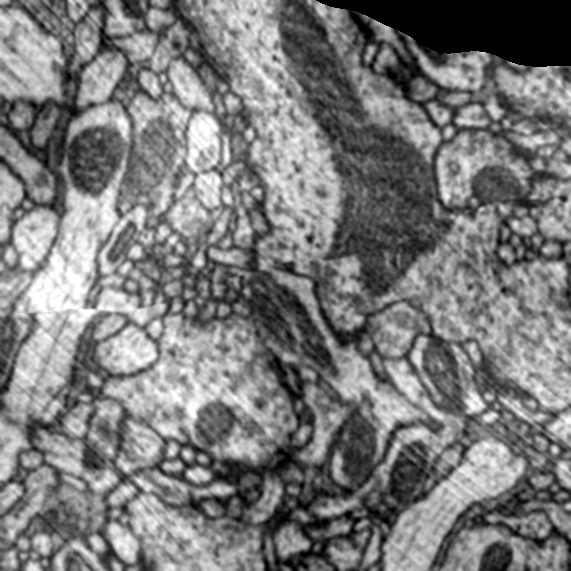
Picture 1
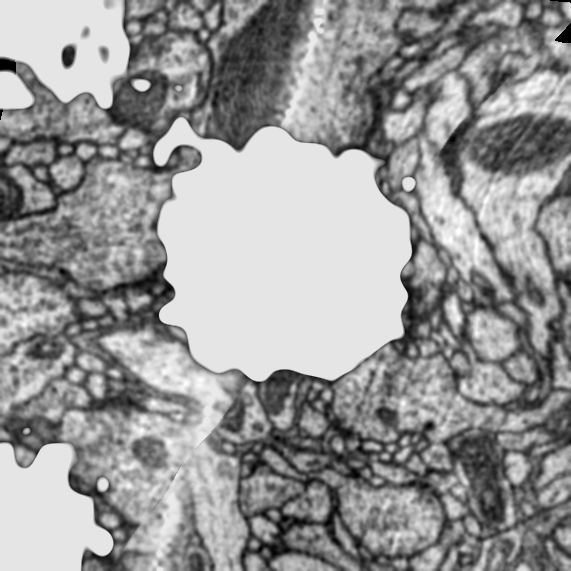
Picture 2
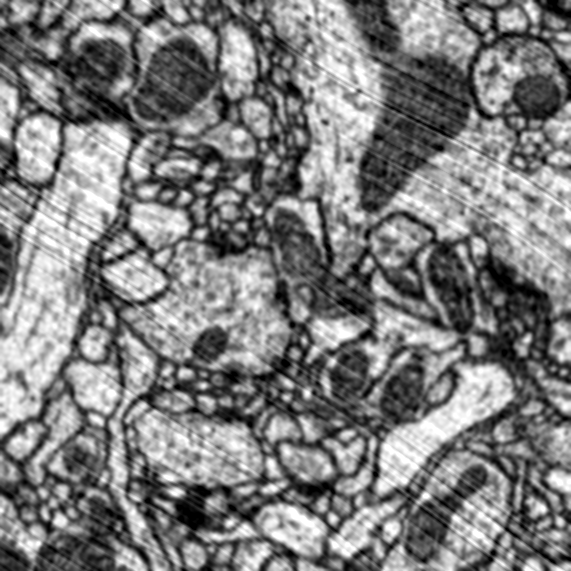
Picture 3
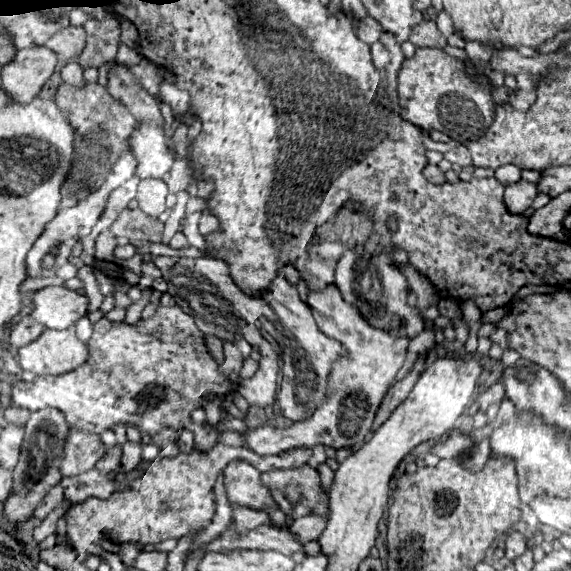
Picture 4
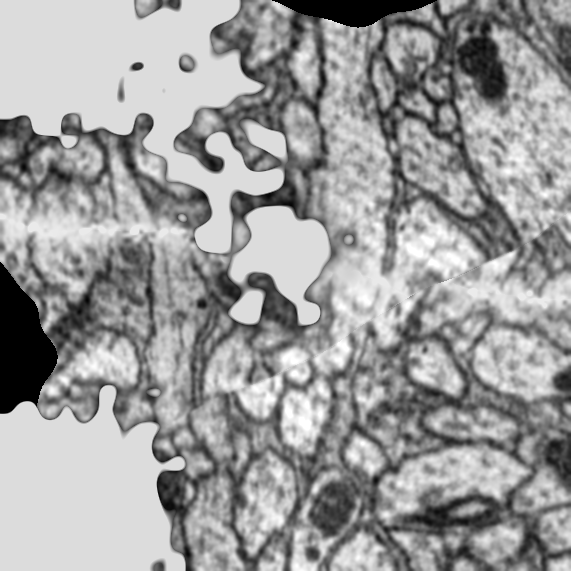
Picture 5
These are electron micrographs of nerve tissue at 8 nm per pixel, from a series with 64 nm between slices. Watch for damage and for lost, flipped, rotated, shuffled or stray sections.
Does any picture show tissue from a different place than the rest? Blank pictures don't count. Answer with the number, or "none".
5

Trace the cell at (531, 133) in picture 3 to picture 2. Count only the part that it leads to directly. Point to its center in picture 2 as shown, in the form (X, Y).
(133, 138)

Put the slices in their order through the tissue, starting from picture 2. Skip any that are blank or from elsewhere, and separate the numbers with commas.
2, 4, 1, 3

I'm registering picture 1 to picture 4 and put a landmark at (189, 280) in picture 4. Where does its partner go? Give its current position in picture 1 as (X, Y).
(270, 288)

